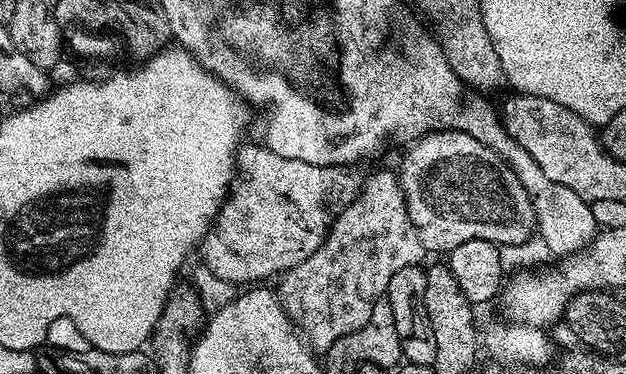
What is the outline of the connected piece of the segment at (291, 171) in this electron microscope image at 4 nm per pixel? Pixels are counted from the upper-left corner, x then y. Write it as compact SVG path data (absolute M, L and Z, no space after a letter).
M246 142L237 148L237 158L235 160L235 178L232 180L229 188L229 194L225 196L221 210L218 211L216 219L209 224L209 229L205 233L204 239L201 241L199 248L200 262L207 269L211 269L211 273L215 273L215 277L223 277L223 281L234 285L257 285L262 281L269 281L274 277L280 276L282 273L291 270L295 265L299 265L299 261L307 261L307 257L311 257L311 253L315 253L315 249L319 249L319 245L327 237L330 227L333 226L337 215L344 207L353 202L357 198L357 193L361 189L363 182L362 176L357 176L352 166L348 167L328 167L327 165L307 165L307 161L295 161L291 157L279 157L275 153L271 153L271 149L267 149L263 145L257 147L253 143Z

